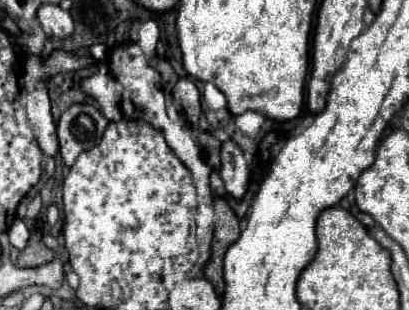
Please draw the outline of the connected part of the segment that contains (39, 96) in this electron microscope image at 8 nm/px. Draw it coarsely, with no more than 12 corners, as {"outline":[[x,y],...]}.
{"outline":[[34,87],[26,113],[48,157],[58,153],[46,87]]}

